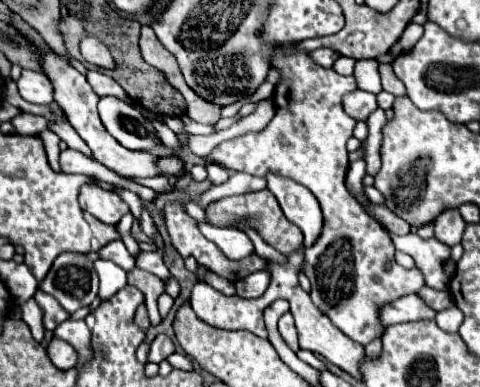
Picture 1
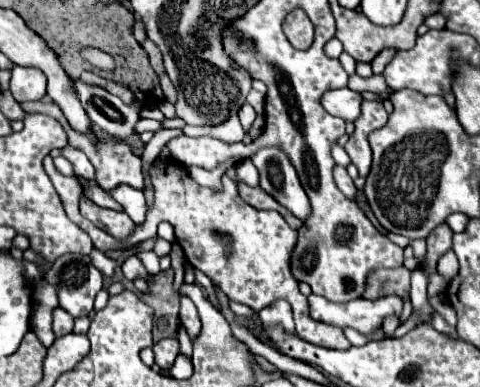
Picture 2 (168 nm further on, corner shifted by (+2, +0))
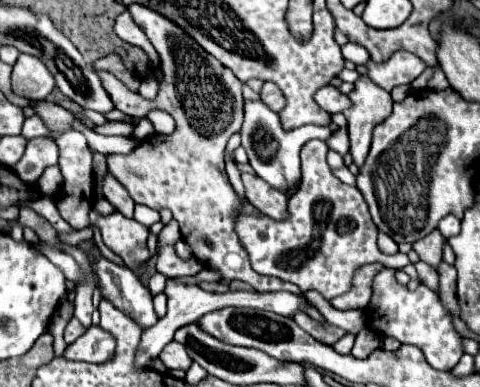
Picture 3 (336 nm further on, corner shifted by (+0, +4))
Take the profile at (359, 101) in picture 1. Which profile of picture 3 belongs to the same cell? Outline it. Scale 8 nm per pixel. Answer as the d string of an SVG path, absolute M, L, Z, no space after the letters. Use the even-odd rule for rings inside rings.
M327 85L327 87L319 89L319 93L315 93L315 101L327 113L343 113L345 109L349 109L353 105L351 99L349 99L349 95L341 93L333 85Z

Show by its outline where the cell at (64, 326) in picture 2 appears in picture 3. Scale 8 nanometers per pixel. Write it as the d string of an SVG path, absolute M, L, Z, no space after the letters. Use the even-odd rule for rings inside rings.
M75 317L67 323L67 327L65 327L65 341L67 343L71 343L71 341L75 341L79 335L83 335L85 333L85 327L79 323L79 321L75 321Z

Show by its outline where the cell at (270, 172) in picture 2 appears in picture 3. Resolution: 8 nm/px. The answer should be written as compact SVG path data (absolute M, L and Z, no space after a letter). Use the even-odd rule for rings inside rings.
M245 101L245 121L241 127L241 145L249 155L249 165L255 173L267 181L277 191L295 191L301 185L301 165L299 165L299 151L301 147L313 139L323 137L326 142L331 137L329 127L305 125L293 131L283 131L279 123L279 115L271 111L263 101Z

